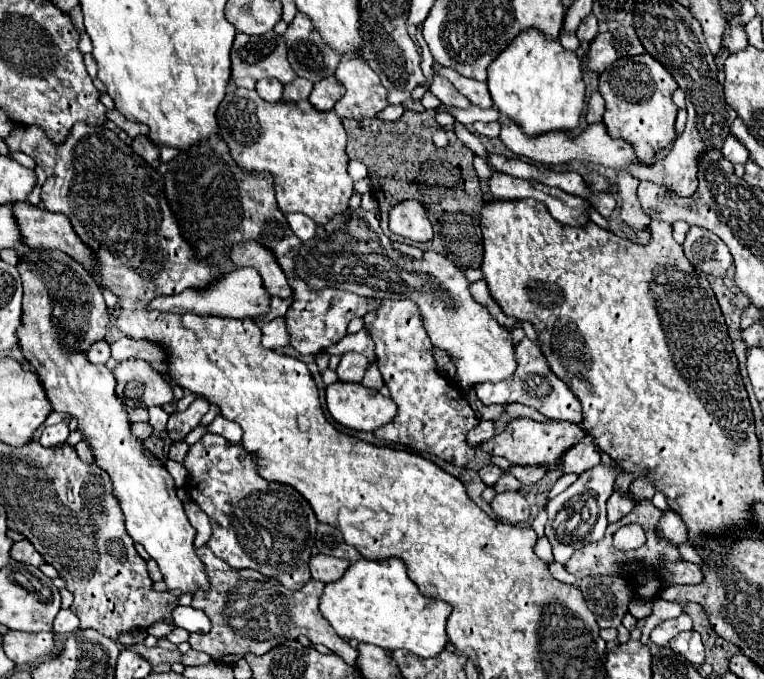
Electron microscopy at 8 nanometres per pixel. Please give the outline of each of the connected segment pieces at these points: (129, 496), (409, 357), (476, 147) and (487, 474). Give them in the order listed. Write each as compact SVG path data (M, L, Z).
M32 249L26 253L26 257L20 257L20 277L24 285L24 307L22 307L22 325L18 329L18 339L24 357L34 367L36 375L40 377L46 389L46 397L50 399L52 409L68 413L80 421L78 429L86 439L90 439L90 449L96 463L102 469L106 469L108 475L112 477L114 495L118 497L120 507L126 515L128 535L134 541L140 541L148 551L148 555L158 563L166 587L190 595L194 595L200 589L208 591L210 581L206 575L206 565L202 565L202 561L194 551L196 529L190 525L182 501L176 497L176 485L172 477L168 475L168 471L160 461L144 459L142 441L130 433L126 405L122 405L118 401L118 395L114 393L116 379L112 371L104 365L92 365L84 355L90 349L90 345L94 345L98 339L104 339L112 323L98 281L90 271L86 271L72 257L54 249Z
M386 299L376 311L376 321L368 327L368 331L376 345L376 361L384 383L390 389L392 401L398 405L394 421L376 429L374 435L384 441L402 443L422 453L436 455L456 467L466 467L474 461L476 447L466 441L466 435L478 425L478 417L462 389L438 371L434 345L422 325L422 317L418 317L418 305L410 299Z
M458 121L454 123L454 133L458 135L458 139L460 139L466 147L470 147L476 155L482 155L482 157L486 159L486 149L484 149L484 145L482 145L480 139L478 139L476 135L472 135L462 123L458 123Z
M484 465L480 471L478 471L480 479L486 483L486 485L494 485L498 481L498 477L502 475L502 469L496 467L496 465Z

